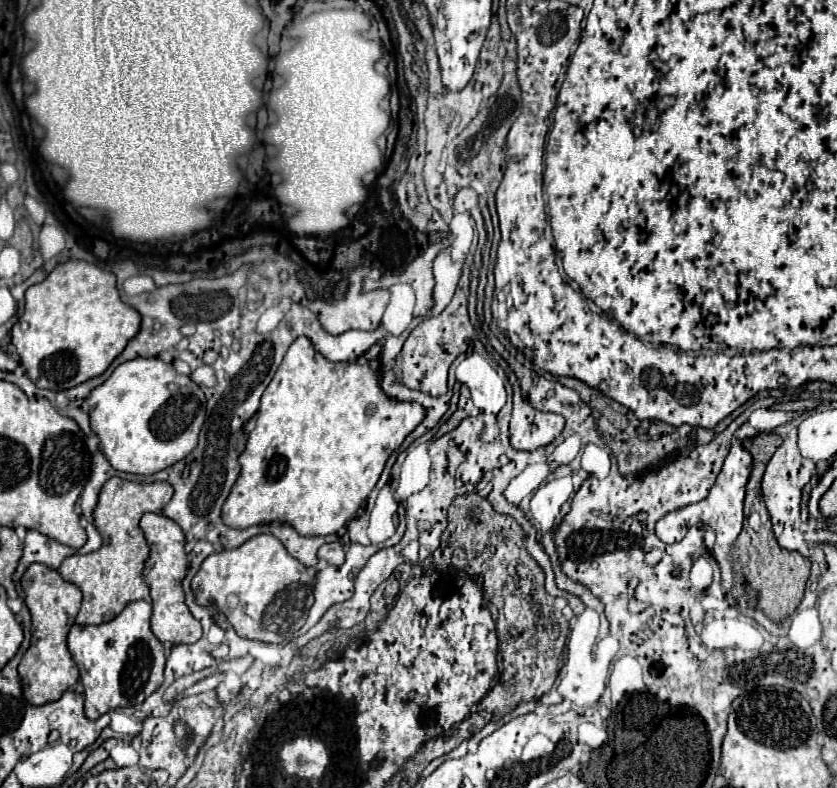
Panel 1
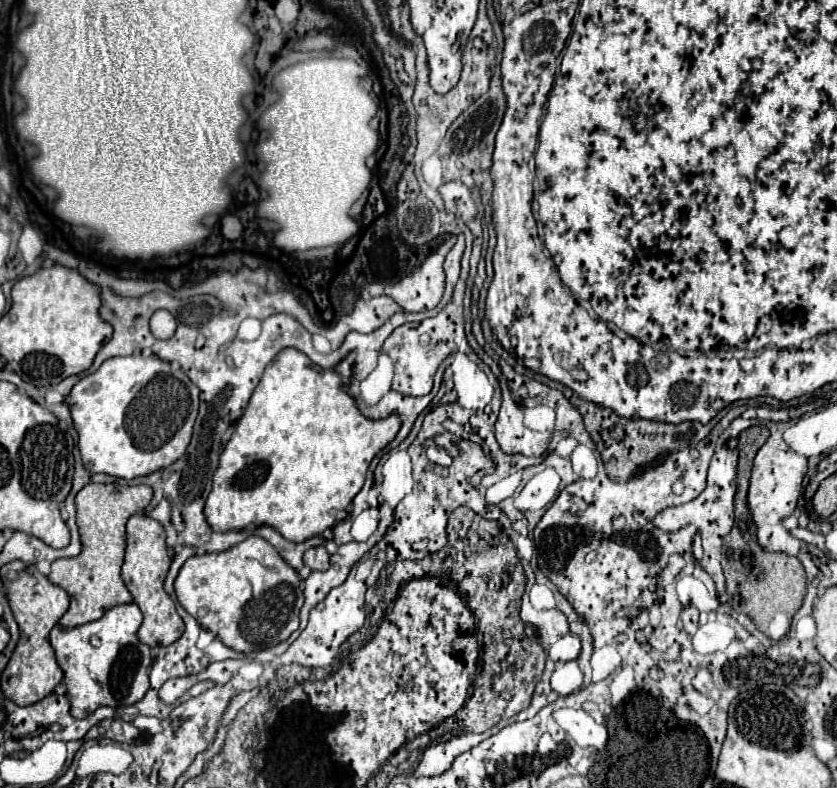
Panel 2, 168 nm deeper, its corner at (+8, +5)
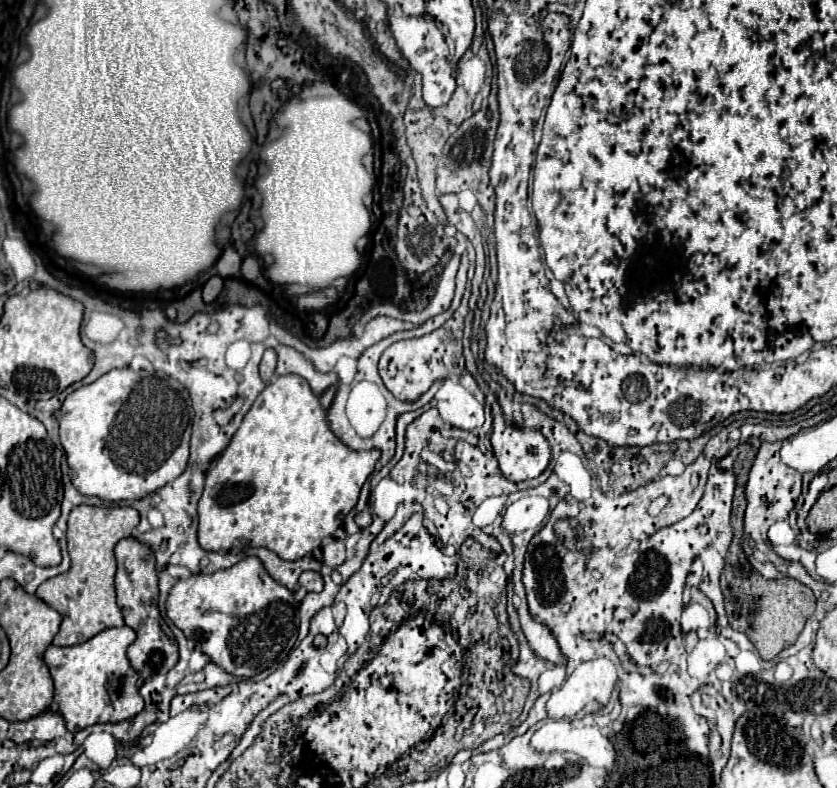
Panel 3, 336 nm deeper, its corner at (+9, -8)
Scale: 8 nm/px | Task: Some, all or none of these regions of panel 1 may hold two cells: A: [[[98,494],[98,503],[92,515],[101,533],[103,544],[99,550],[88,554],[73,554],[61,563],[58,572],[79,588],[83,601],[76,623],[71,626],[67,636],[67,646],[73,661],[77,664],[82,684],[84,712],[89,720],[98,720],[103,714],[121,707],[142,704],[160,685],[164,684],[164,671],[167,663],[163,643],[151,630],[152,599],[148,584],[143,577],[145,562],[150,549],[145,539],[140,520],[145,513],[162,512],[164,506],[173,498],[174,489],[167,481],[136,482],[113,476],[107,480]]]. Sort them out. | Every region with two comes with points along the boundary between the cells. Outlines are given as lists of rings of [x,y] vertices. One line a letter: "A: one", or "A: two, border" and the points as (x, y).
A: two, border (151, 603), (137, 599), (131, 601), (108, 621), (86, 625), (75, 623)

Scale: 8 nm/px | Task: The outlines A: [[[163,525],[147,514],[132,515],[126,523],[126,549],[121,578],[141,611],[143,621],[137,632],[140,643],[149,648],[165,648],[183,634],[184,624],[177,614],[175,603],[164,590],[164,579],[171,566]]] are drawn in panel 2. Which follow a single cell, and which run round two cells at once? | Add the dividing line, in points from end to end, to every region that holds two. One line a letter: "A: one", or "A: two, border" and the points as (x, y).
A: one

